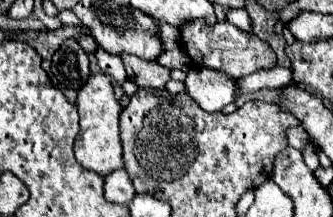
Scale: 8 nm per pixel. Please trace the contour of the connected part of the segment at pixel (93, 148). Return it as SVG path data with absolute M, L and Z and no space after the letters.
M92 74L90 82L82 86L78 92L78 102L76 102L78 114L80 114L80 132L74 142L74 152L76 160L82 168L94 170L100 176L108 176L116 170L124 168L124 158L122 158L122 140L120 140L120 104L114 98L112 82L106 74Z

